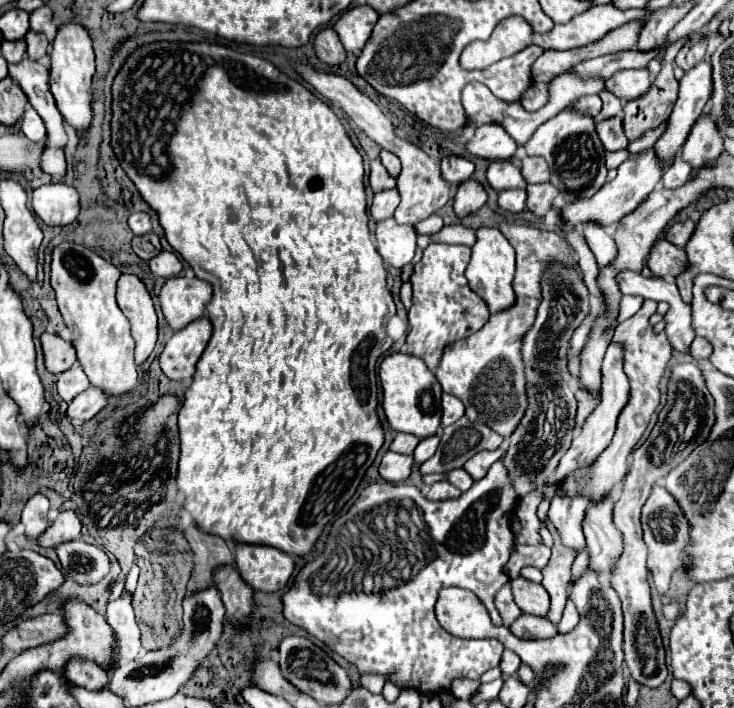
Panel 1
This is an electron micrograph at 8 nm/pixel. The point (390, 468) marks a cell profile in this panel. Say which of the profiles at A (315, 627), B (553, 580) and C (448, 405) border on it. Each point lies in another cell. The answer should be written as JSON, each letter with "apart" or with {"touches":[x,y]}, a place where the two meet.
{"A":{"touches":[393,482]},"B":"apart","C":"apart"}

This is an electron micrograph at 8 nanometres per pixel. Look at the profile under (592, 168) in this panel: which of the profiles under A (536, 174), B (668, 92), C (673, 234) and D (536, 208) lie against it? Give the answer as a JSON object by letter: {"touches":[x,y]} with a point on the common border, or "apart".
{"A":{"touches":[544,160]},"B":"apart","C":"apart","D":{"touches":[555,187]}}

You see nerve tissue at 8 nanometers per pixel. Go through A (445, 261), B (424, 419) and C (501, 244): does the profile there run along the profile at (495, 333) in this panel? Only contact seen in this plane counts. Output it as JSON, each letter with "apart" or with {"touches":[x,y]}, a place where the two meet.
{"A":{"touches":[458,340]},"B":{"touches":[438,381]},"C":{"touches":[513,274]}}

